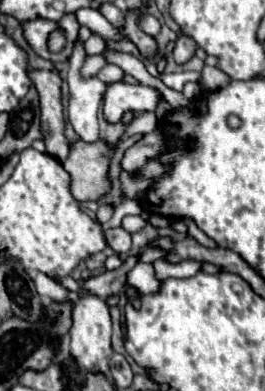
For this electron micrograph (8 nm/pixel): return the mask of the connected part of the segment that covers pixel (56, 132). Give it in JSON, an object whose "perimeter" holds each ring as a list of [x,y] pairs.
{"perimeter":[[[31,70],[31,80],[41,96],[41,126],[47,154],[63,162],[69,152],[69,140],[65,138],[61,76],[55,70]]]}

